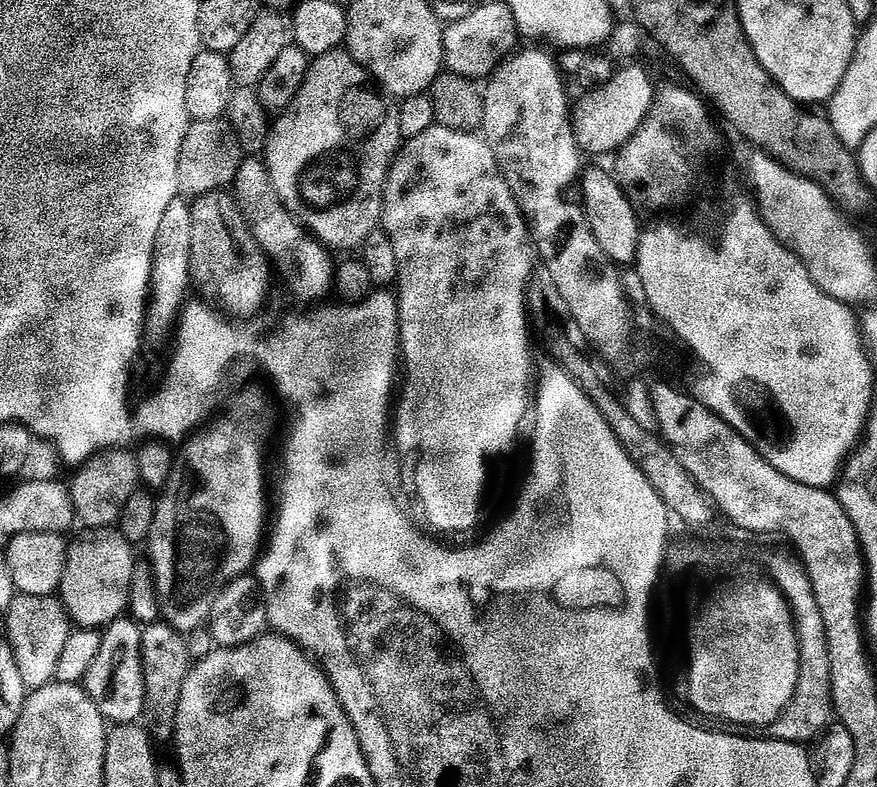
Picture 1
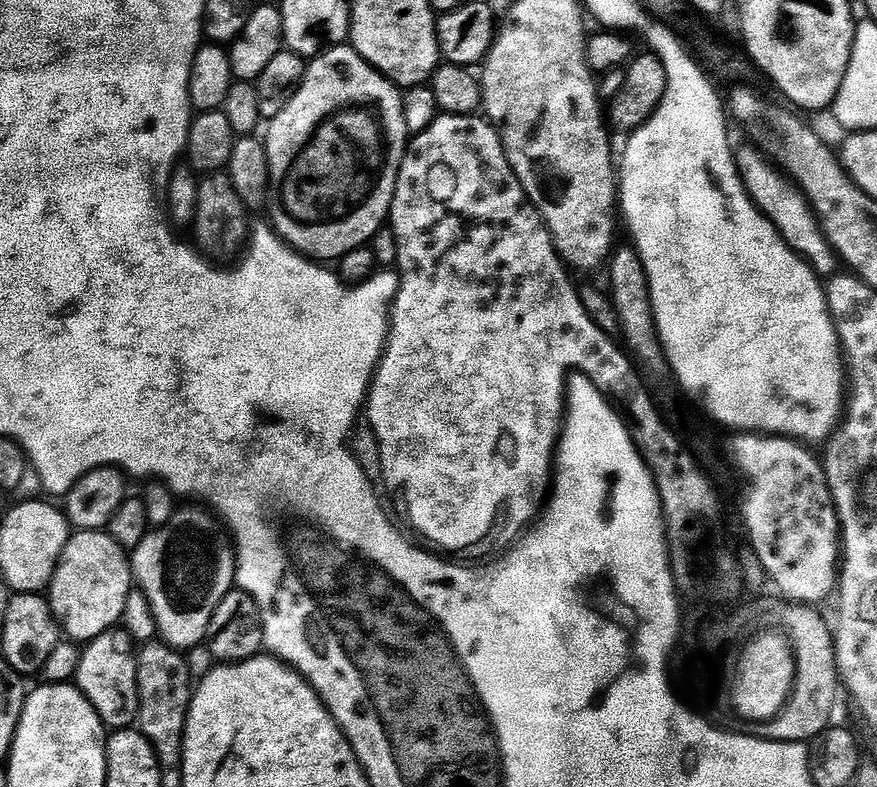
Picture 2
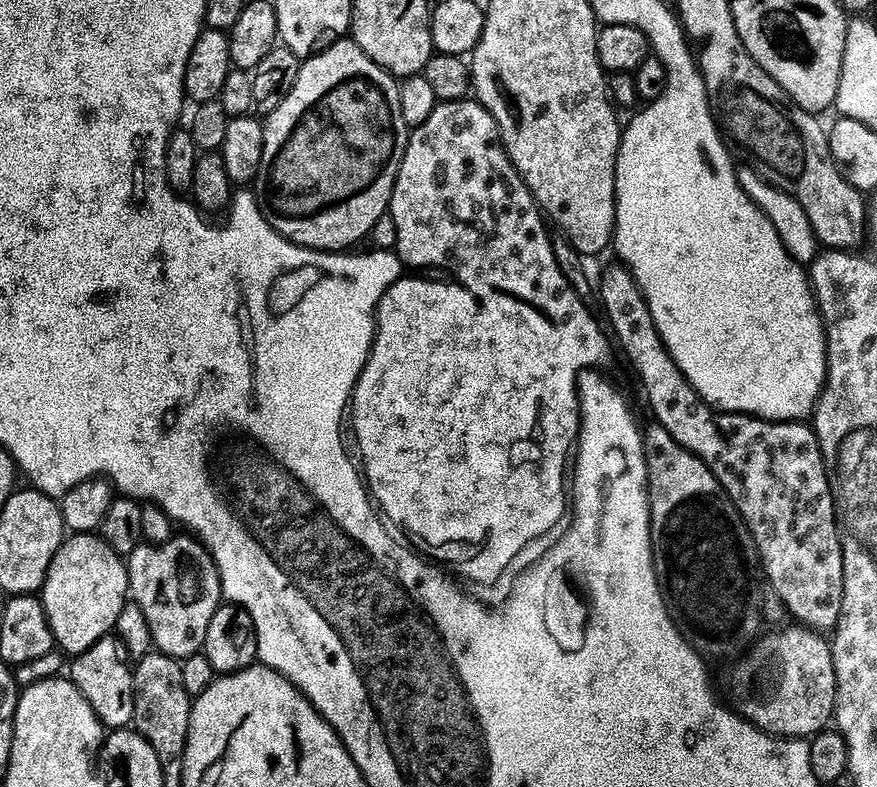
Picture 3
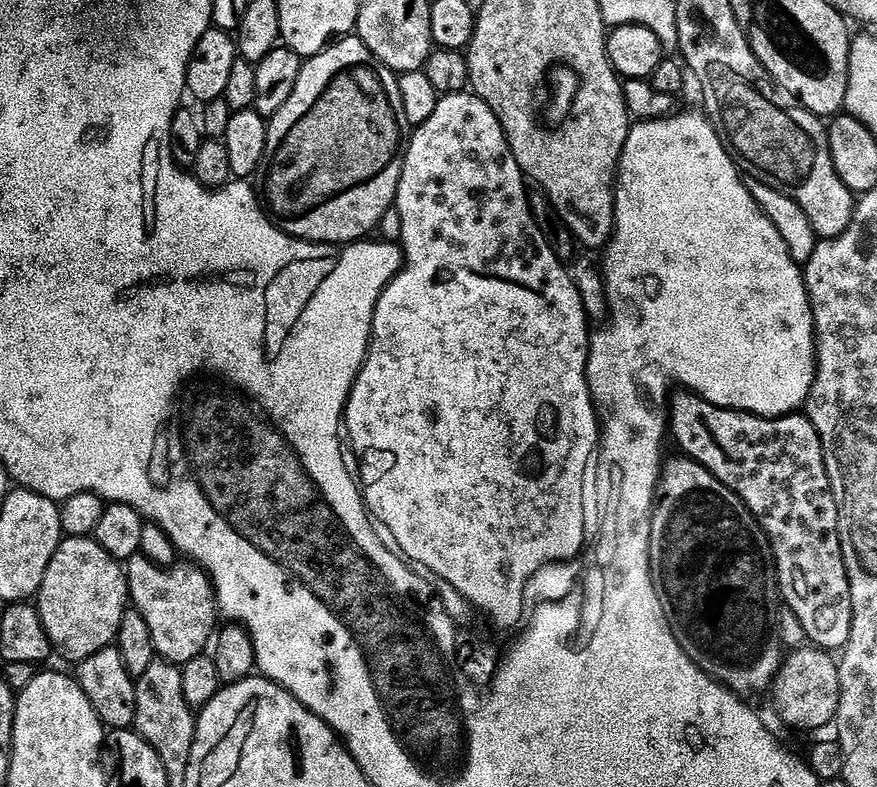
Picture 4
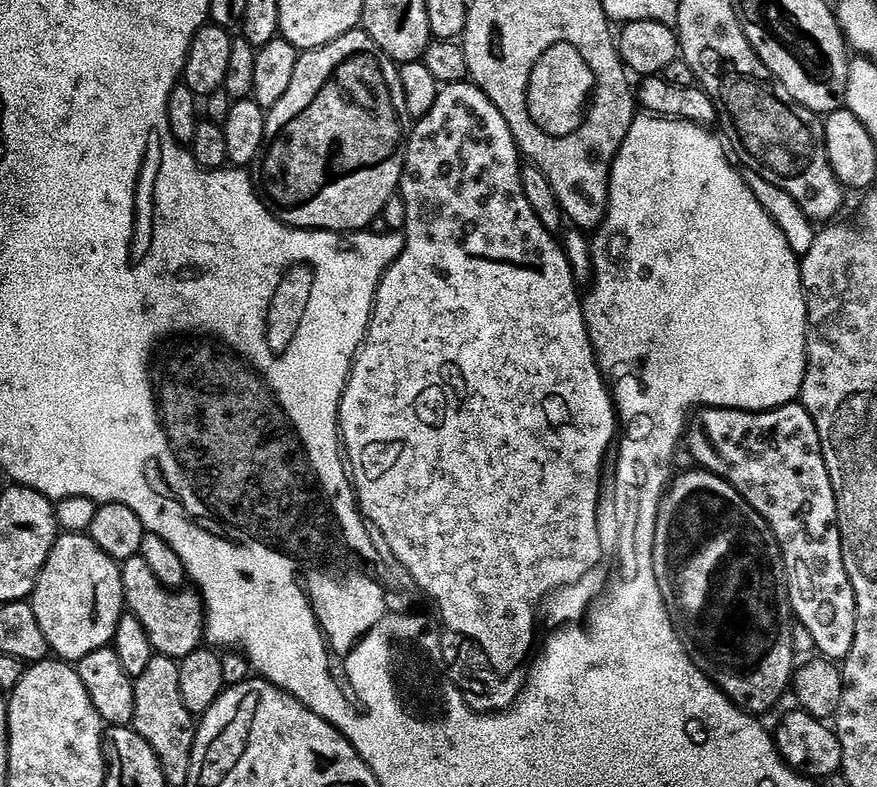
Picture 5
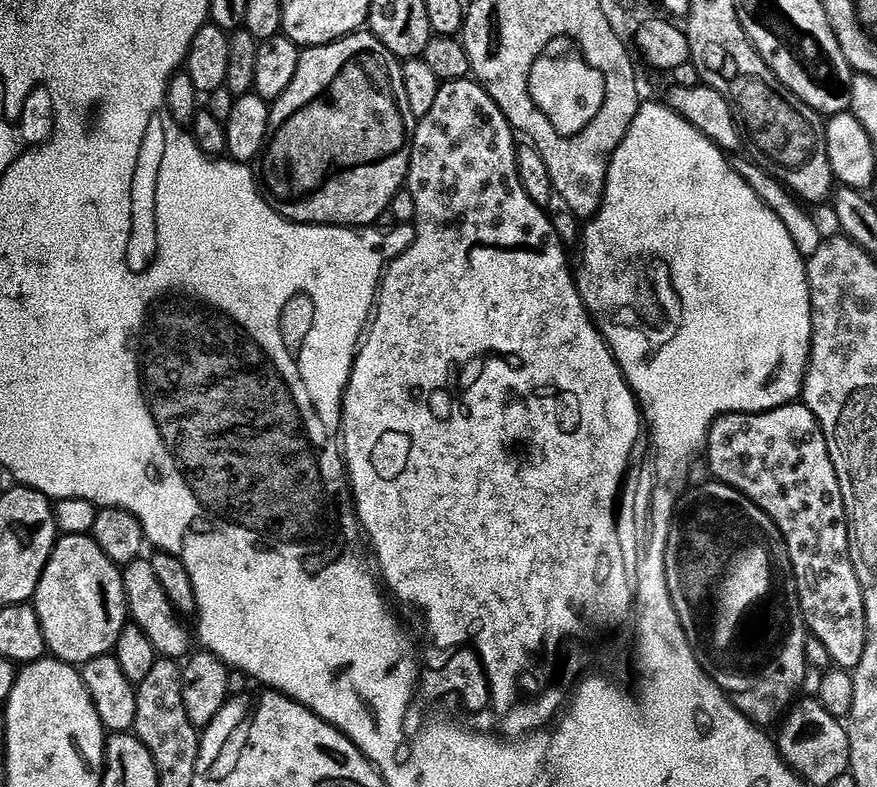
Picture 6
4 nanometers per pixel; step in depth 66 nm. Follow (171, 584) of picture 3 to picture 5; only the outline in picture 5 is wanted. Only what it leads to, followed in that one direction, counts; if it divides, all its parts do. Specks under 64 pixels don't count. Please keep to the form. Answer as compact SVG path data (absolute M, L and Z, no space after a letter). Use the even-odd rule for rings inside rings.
M143 555L123 561L120 573L124 587L124 602L129 613L135 615L145 628L153 651L177 662L184 660L201 647L206 634L206 617L203 601L193 591L180 594L160 585Z

